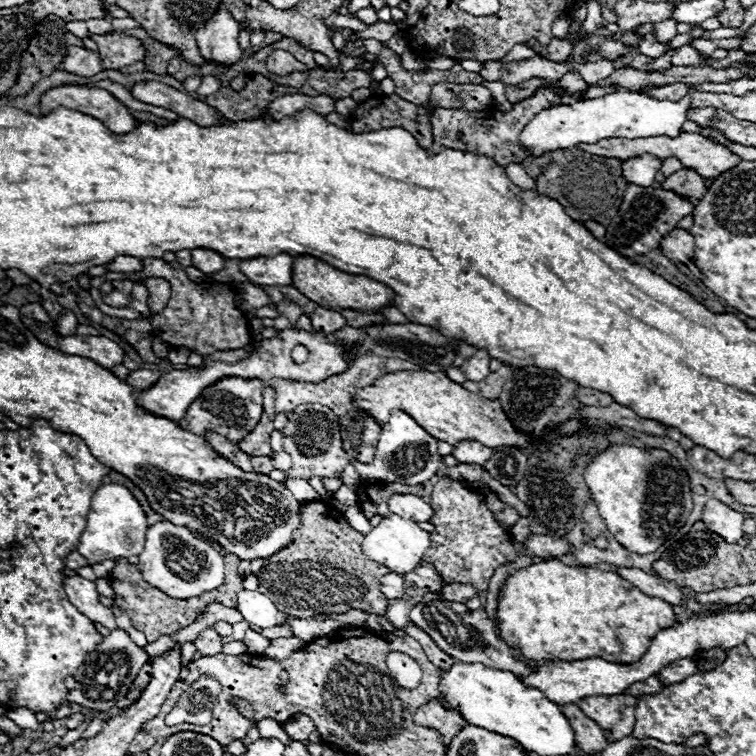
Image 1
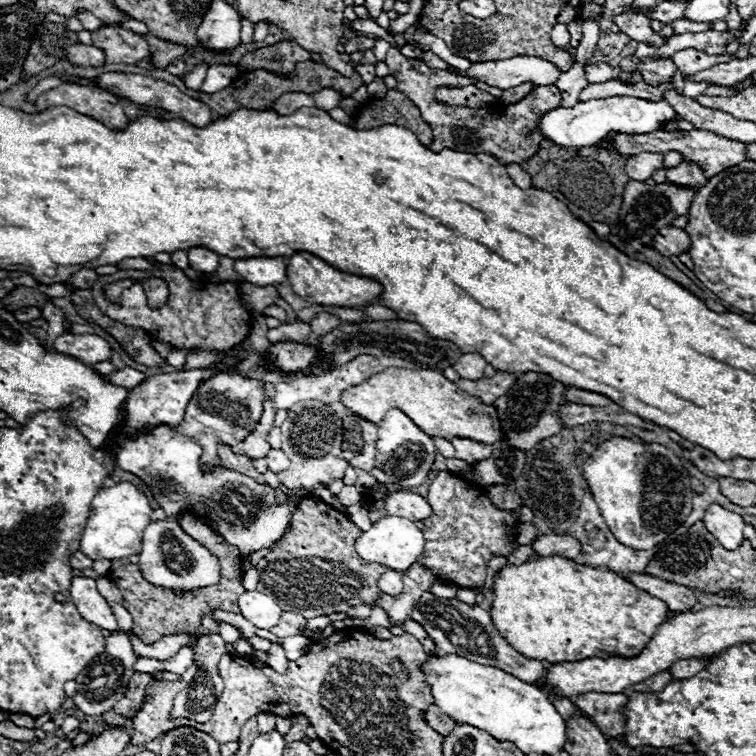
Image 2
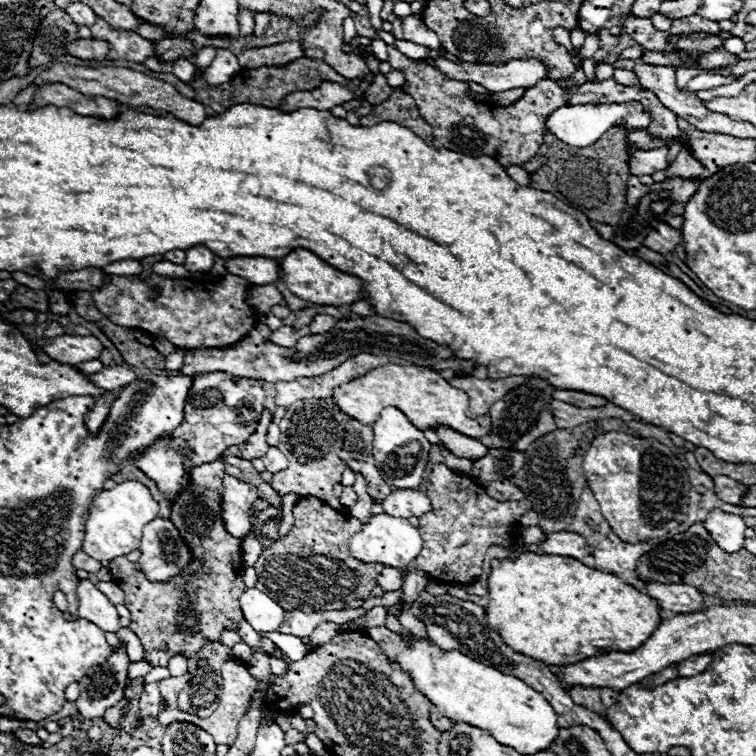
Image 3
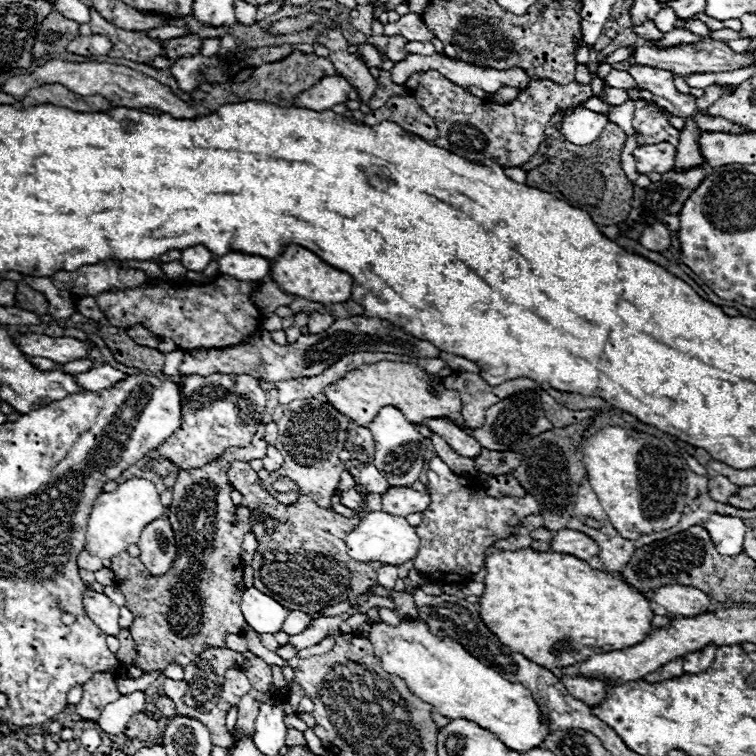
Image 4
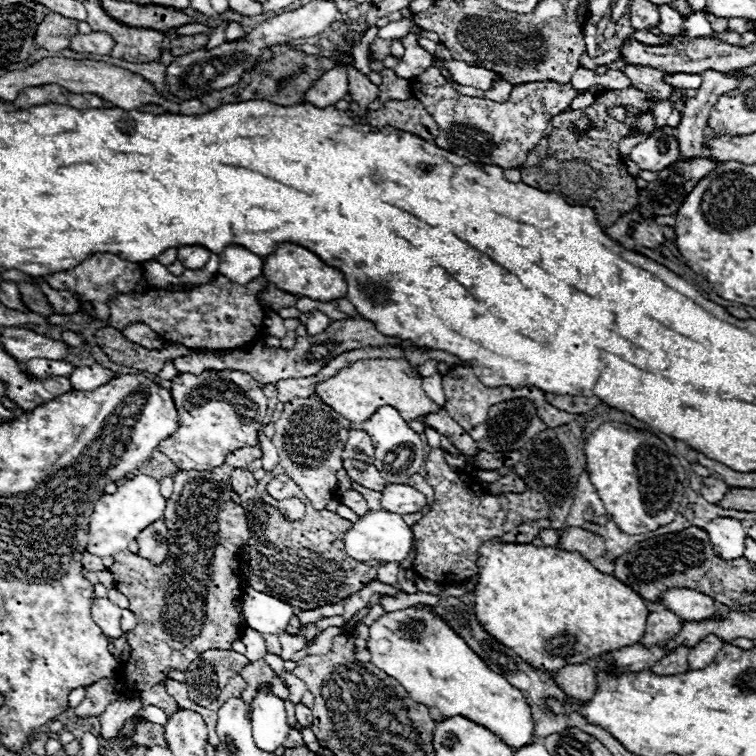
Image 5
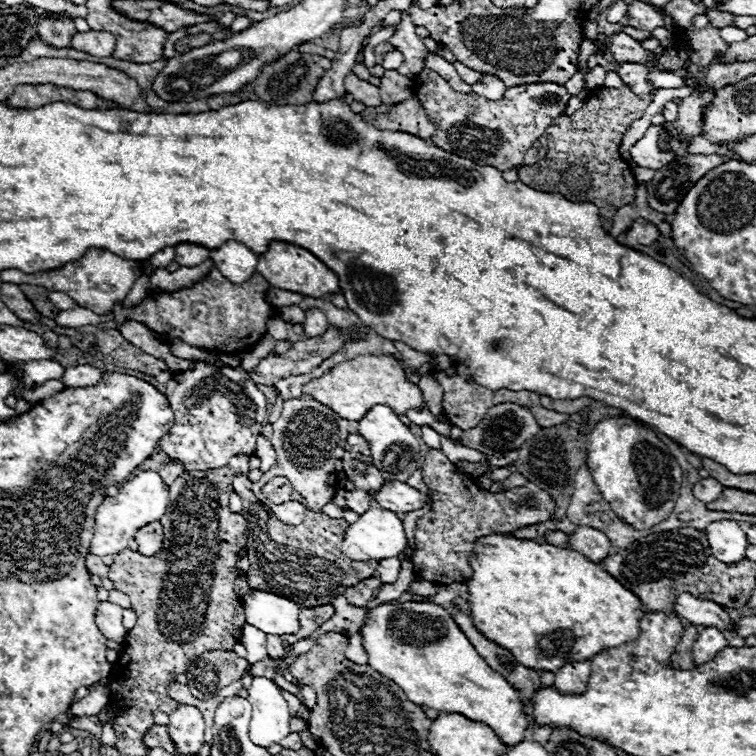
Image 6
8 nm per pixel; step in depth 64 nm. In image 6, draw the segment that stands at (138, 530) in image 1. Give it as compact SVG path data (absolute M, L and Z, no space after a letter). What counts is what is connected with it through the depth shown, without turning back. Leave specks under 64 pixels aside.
M138 470L134 478L126 480L116 498L104 498L104 502L98 506L96 512L96 524L94 524L94 538L90 544L90 554L94 556L114 556L128 548L128 542L134 538L134 532L140 526L146 526L154 520L160 520L166 512L166 502L170 498L170 490L162 482L160 474L154 470Z

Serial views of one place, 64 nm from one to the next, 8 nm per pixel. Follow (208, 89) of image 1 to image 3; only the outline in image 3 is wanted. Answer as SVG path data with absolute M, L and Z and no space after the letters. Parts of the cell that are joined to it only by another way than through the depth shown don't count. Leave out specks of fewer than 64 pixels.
M220 48L214 62L210 64L210 68L206 70L204 78L208 84L212 86L220 86L224 82L230 82L230 78L240 70L238 66L238 58L232 50L226 50L226 48Z

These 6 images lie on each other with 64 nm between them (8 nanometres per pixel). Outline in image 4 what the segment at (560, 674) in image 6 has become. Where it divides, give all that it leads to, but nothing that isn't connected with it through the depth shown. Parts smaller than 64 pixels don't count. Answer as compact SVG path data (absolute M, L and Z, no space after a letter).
M562 674L562 684L566 686L568 694L586 706L596 706L604 700L604 684L594 678L586 678L582 674Z

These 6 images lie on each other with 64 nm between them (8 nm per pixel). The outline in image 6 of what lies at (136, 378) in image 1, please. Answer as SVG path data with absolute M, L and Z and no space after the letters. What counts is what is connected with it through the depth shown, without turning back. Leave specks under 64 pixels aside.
M82 364L82 366L70 366L64 370L64 376L60 378L66 386L74 386L74 388L84 388L84 386L92 386L98 384L98 380L102 378L102 370L90 366L90 364Z

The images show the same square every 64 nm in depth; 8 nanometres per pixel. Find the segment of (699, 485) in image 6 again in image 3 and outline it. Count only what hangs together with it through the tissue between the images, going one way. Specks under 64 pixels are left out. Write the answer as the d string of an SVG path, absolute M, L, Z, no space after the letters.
M714 476L712 478L714 482L714 492L720 500L726 500L728 504L738 504L738 500L746 494L746 488L744 484L738 484L726 476Z

